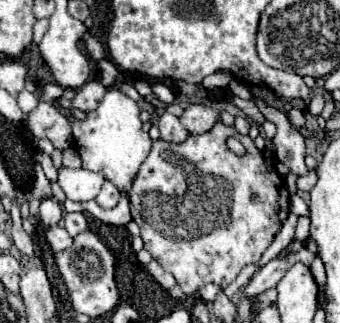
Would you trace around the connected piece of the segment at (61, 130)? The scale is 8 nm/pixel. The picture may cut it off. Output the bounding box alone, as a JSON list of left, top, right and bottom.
[28,101,72,151]

